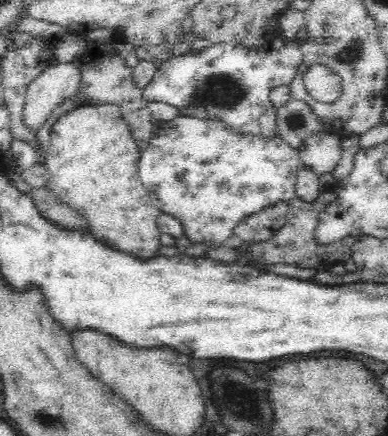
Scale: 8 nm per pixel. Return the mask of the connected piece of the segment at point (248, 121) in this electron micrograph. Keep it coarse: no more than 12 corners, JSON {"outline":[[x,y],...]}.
{"outline":[[297,40],[235,41],[164,60],[142,90],[235,133],[277,135],[269,92]]}

